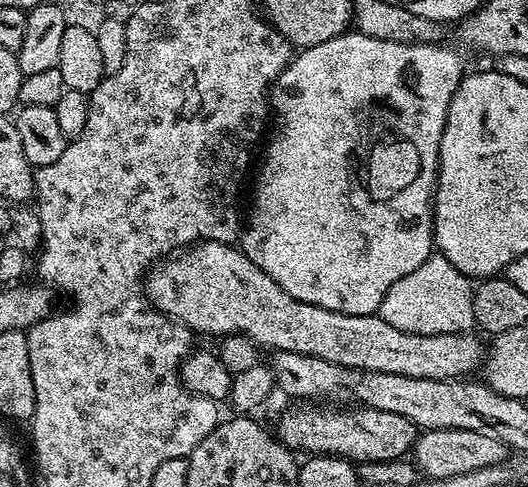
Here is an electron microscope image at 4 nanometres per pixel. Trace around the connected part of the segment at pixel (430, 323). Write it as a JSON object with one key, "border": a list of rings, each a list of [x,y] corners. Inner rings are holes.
{"border":[[[432,255],[416,271],[404,275],[404,279],[396,279],[392,287],[388,287],[388,295],[384,295],[382,305],[377,316],[384,319],[384,323],[392,323],[400,331],[415,333],[416,335],[444,335],[445,333],[469,333],[475,328],[474,323],[474,290],[471,278],[465,277],[448,258]]]}

